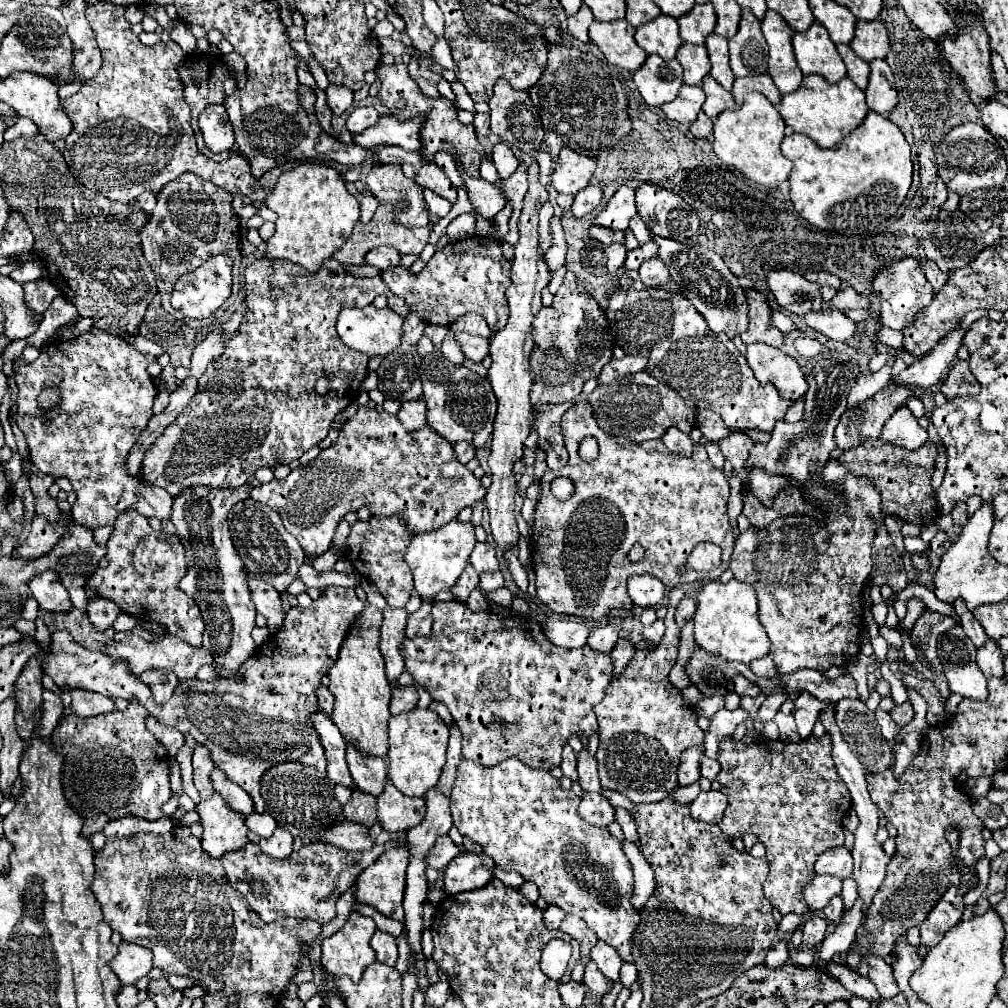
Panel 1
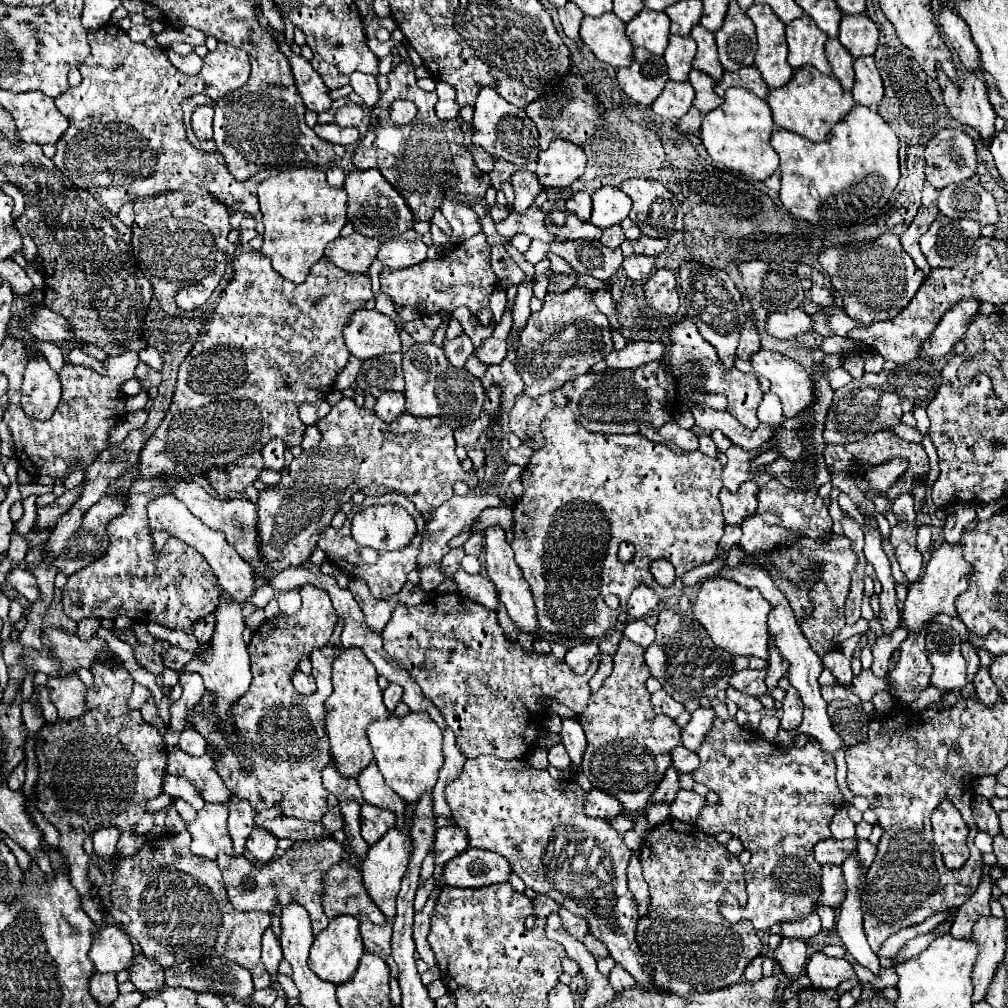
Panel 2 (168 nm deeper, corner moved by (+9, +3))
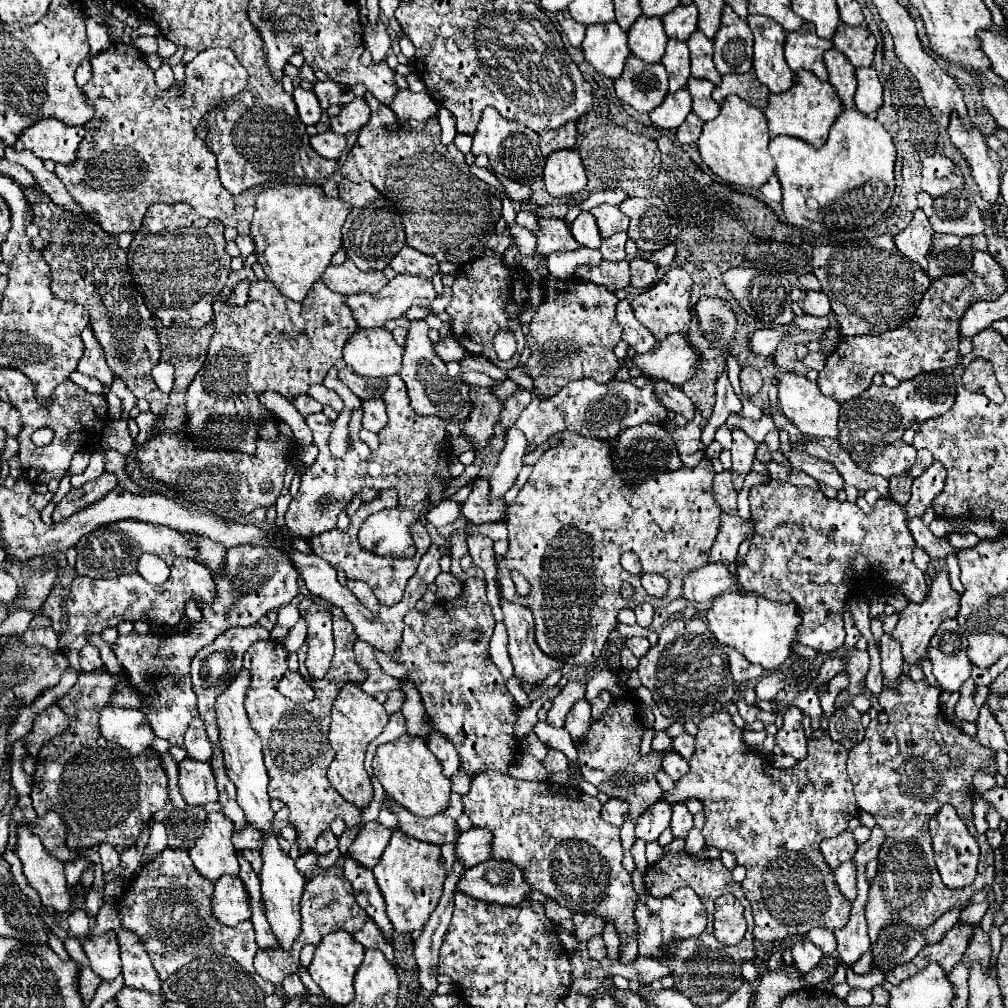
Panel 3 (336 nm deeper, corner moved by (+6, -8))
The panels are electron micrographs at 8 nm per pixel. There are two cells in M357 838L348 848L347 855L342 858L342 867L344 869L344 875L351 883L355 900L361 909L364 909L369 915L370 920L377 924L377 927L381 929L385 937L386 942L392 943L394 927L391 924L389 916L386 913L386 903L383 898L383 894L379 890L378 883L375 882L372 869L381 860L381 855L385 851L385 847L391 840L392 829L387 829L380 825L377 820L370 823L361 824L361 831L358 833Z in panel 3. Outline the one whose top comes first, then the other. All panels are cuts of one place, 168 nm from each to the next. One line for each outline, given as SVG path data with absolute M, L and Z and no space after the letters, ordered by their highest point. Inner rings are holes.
M374 820L361 824L358 834L348 848L346 856L354 859L361 867L373 869L391 840L392 829L387 829Z
M347 856L342 858L342 867L345 877L351 883L357 904L381 929L386 942L392 943L394 927L387 916L386 903L378 883L375 882L372 869L361 867L354 859Z

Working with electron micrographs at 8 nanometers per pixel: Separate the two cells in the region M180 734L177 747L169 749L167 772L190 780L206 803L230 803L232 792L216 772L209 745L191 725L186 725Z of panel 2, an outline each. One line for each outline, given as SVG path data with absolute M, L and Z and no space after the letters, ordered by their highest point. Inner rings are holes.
M186 725L180 734L180 742L178 748L190 756L199 757L211 752L209 745L207 745L204 737L198 733L191 725Z
M178 747L171 748L168 752L166 769L170 774L190 780L200 790L206 803L230 803L233 794L216 772L211 752L194 757L185 754Z

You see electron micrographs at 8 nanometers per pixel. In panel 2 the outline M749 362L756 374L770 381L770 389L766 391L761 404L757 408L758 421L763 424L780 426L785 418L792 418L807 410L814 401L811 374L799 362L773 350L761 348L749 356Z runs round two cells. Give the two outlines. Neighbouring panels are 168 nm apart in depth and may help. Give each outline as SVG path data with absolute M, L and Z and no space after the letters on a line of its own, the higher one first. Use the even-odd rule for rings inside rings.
M765 348L750 355L749 362L756 374L770 381L769 391L781 400L785 418L799 415L813 403L811 374L799 362Z
M766 391L761 404L757 408L758 421L763 424L780 426L785 420L783 406L778 396Z

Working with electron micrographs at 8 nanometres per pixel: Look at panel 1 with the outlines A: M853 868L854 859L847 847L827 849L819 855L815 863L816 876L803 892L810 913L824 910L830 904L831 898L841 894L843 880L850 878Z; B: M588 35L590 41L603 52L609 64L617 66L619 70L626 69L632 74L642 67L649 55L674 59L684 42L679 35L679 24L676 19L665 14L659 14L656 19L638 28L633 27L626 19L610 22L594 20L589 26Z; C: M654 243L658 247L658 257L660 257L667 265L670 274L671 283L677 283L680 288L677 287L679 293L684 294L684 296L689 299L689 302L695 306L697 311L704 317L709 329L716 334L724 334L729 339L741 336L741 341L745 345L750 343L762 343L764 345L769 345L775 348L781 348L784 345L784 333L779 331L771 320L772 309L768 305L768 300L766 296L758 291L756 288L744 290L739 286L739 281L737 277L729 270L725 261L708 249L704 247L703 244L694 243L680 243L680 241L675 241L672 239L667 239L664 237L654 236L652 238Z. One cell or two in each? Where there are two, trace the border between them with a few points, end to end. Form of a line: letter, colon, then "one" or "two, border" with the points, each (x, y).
A: two, border (816, 875), (832, 874), (842, 880)
B: two, border (636, 28), (633, 35), (634, 41), (647, 55)
C: two, border (744, 290), (748, 326), (740, 335)

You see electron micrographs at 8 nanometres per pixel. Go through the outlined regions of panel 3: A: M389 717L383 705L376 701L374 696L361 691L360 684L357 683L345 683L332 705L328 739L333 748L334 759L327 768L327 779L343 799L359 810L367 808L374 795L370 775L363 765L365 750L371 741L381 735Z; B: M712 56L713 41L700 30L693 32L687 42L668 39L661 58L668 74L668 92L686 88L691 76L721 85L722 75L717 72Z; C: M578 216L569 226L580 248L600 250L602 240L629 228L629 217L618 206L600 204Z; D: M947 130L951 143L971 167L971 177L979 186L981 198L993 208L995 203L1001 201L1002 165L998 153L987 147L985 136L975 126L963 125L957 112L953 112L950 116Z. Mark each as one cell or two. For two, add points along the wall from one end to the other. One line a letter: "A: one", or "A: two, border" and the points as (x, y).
A: one
B: two, border (686, 42), (689, 52), (689, 72), (691, 75)
C: two, border (590, 211), (595, 219), (601, 240)
D: one

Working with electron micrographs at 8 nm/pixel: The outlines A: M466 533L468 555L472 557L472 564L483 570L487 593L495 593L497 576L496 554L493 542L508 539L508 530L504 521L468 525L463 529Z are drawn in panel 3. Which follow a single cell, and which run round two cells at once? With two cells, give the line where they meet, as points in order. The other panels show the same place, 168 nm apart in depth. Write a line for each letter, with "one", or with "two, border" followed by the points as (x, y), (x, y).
A: two, border (466, 534), (470, 530), (479, 531), (494, 541)

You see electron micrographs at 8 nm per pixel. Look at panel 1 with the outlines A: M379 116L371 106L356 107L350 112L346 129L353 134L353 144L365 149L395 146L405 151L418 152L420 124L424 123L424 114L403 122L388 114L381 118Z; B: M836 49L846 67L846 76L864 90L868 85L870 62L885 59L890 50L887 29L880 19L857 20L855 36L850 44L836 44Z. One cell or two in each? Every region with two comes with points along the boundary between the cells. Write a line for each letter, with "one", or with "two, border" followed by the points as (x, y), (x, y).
A: two, border (380, 118), (364, 130), (353, 134)
B: two, border (850, 44), (850, 48), (869, 63)

